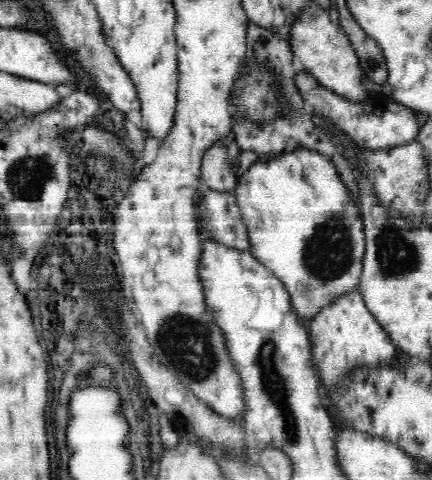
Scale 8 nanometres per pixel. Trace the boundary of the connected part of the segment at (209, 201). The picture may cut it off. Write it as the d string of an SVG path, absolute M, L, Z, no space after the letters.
M203 187L197 196L196 208L199 229L205 240L236 251L249 251L246 226L234 192Z

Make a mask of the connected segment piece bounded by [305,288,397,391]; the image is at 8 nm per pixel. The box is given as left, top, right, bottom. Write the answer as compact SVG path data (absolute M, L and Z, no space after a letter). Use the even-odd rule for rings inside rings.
M358 288L330 300L305 323L305 328L309 333L311 353L321 376L323 391L330 390L330 384L350 368L360 364L388 364L396 355L397 349L391 336L370 312Z

